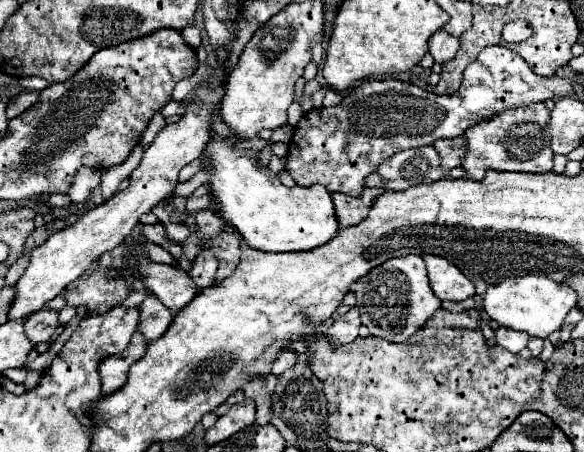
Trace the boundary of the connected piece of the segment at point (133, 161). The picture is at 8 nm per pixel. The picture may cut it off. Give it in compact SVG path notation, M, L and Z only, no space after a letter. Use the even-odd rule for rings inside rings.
M135 146L135 150L129 154L129 158L117 166L111 166L111 168L105 168L103 174L101 174L101 196L103 196L103 202L109 200L113 196L113 192L117 192L119 184L129 178L129 174L139 166L139 160L143 156L143 148L141 146Z

